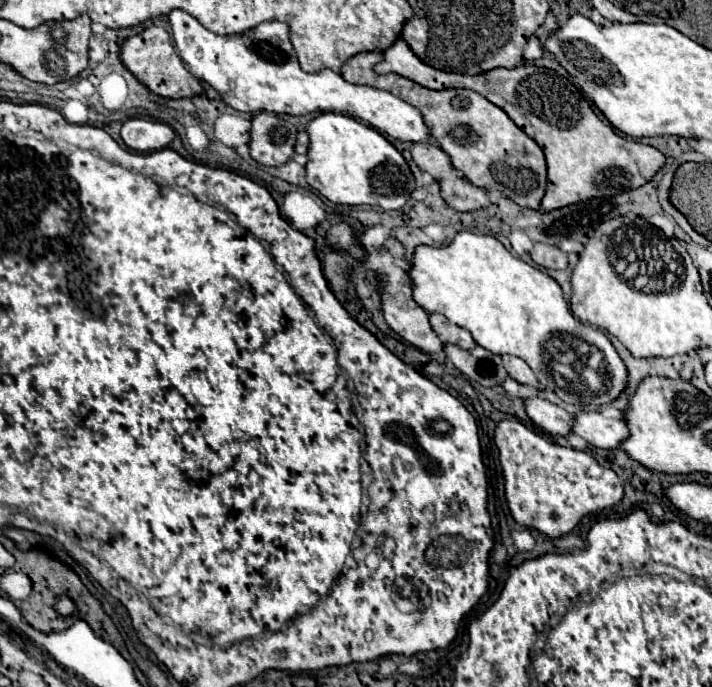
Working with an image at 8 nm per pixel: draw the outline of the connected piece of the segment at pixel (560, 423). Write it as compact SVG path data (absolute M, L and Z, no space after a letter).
M528 397L522 399L524 401L524 409L526 415L544 431L548 433L558 433L568 437L570 435L570 425L572 425L572 415L568 411L564 411L562 407L544 401L540 397Z

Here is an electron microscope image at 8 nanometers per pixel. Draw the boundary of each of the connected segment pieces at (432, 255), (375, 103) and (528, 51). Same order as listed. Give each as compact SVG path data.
M460 231L444 245L418 245L410 257L408 279L412 283L412 299L424 311L446 315L450 323L468 329L480 347L496 355L510 353L524 359L540 383L552 387L560 399L568 403L580 403L580 397L558 389L550 375L546 375L544 383L544 373L548 373L548 367L542 357L542 347L544 341L554 333L576 335L582 341L596 345L604 355L610 383L606 385L604 393L588 397L588 403L608 403L624 391L626 365L608 337L602 331L578 321L572 315L560 285L538 267L512 257L496 237Z
M172 9L168 13L168 21L176 51L190 73L216 89L236 111L252 115L258 111L278 115L338 111L354 119L362 119L366 125L400 143L434 143L422 113L400 97L374 87L352 85L330 69L322 69L320 73L304 73L290 45L288 27L284 23L262 23L240 35L216 35L182 9Z
M530 37L530 41L528 41L528 47L524 49L524 59L530 63L530 61L534 61L534 59L542 57L542 55L544 55L542 39L538 39L538 37Z

